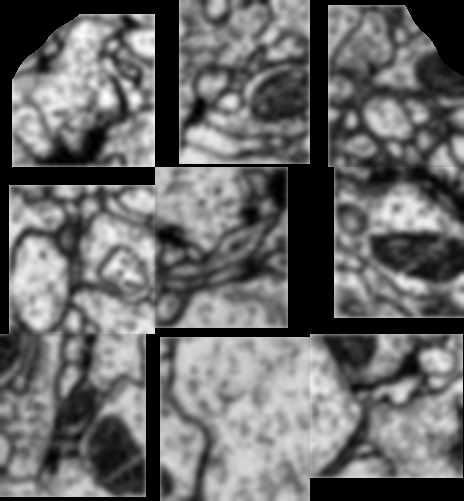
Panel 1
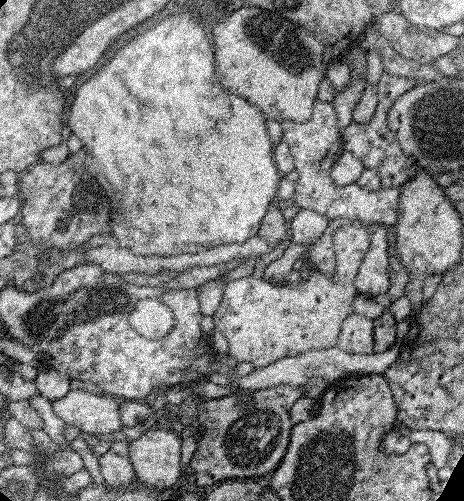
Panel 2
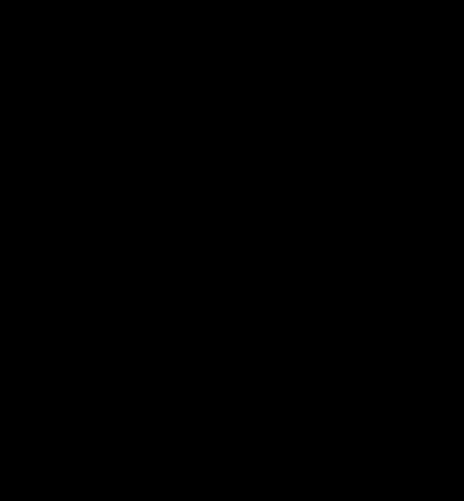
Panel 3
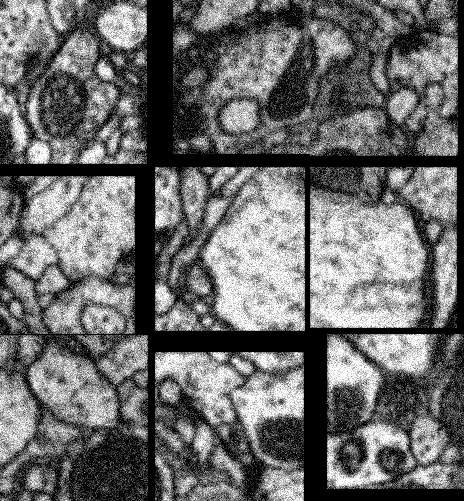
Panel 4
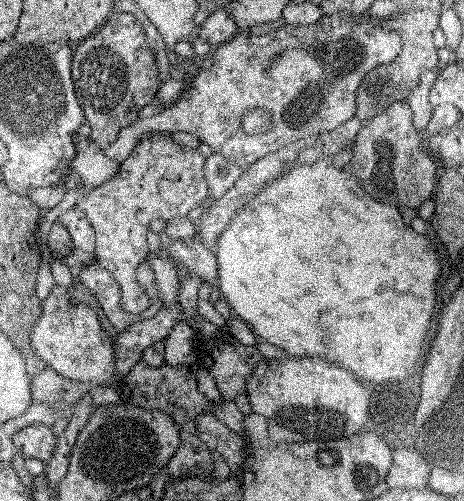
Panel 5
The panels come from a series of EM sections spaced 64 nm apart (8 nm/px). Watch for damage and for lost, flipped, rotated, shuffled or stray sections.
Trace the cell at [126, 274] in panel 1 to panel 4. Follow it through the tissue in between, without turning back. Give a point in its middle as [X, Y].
[103, 324]

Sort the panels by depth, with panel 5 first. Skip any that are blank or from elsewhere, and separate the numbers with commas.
5, 2, 4, 1

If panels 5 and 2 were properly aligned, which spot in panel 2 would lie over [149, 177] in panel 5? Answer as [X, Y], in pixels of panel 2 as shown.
[270, 334]

